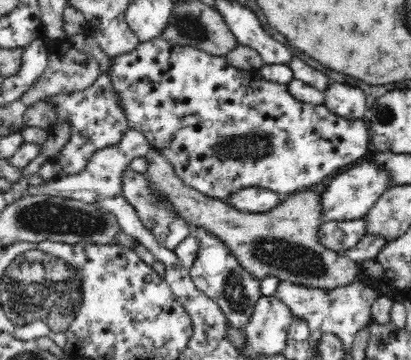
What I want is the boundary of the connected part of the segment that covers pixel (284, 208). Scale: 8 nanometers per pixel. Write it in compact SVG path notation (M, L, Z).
M151 148L144 158L148 162L144 175L152 190L163 196L173 211L192 228L200 226L216 235L228 246L239 265L253 277L263 280L275 276L280 281L327 290L360 278L360 264L327 248L319 240L319 227L325 222L323 185L282 196L281 202L267 212L244 213L221 199L210 198L187 186L159 150Z

